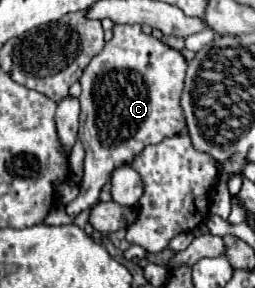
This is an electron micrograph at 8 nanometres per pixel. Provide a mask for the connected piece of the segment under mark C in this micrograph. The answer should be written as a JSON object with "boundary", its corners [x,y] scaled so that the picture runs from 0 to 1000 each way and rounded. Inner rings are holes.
{"boundary":[[[541,83],[447,90],[447,132],[353,208],[314,271],[314,451],[329,410],[329,479],[314,472],[314,493],[337,542],[314,674],[259,708],[267,750],[290,757],[322,729],[369,715],[384,701],[392,653],[431,625],[431,604],[510,563],[565,507],[620,500],[651,472],[682,472],[722,444],[729,417],[706,333],[729,229],[737,222],[698,174],[565,118]]]}

